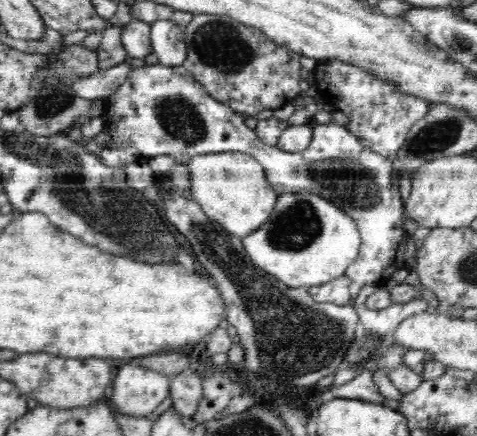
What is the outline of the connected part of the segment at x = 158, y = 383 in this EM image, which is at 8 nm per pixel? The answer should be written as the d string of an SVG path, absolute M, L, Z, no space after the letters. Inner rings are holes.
M130 362L117 372L106 401L127 416L151 416L169 394L169 376Z

